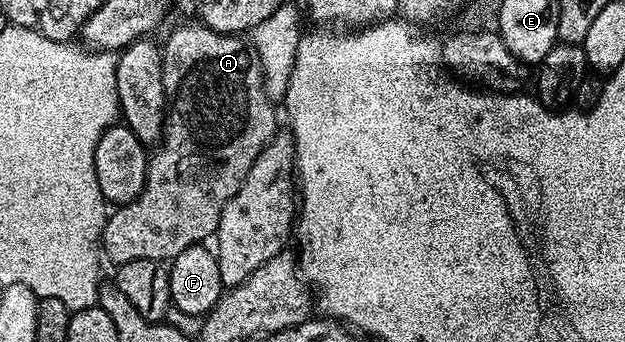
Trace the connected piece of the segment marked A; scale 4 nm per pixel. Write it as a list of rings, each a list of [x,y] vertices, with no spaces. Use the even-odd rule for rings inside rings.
[[[200,24],[175,27],[170,32],[169,39],[163,42],[161,52],[161,89],[165,92],[163,133],[159,139],[159,145],[152,151],[149,159],[143,192],[134,202],[128,202],[125,206],[116,207],[106,217],[105,228],[101,231],[99,242],[103,247],[104,257],[106,254],[113,261],[113,264],[130,262],[131,260],[155,260],[156,262],[164,263],[166,260],[179,256],[179,252],[183,252],[187,247],[196,246],[212,239],[216,235],[219,216],[223,212],[227,200],[231,200],[235,196],[235,192],[239,192],[239,188],[243,184],[247,172],[253,167],[253,162],[259,156],[259,152],[275,137],[279,130],[279,127],[277,127],[277,114],[273,111],[273,106],[275,106],[274,99],[269,98],[265,91],[265,74],[261,71],[261,61],[256,50],[253,49],[252,45],[244,37],[231,34],[217,34]]]

